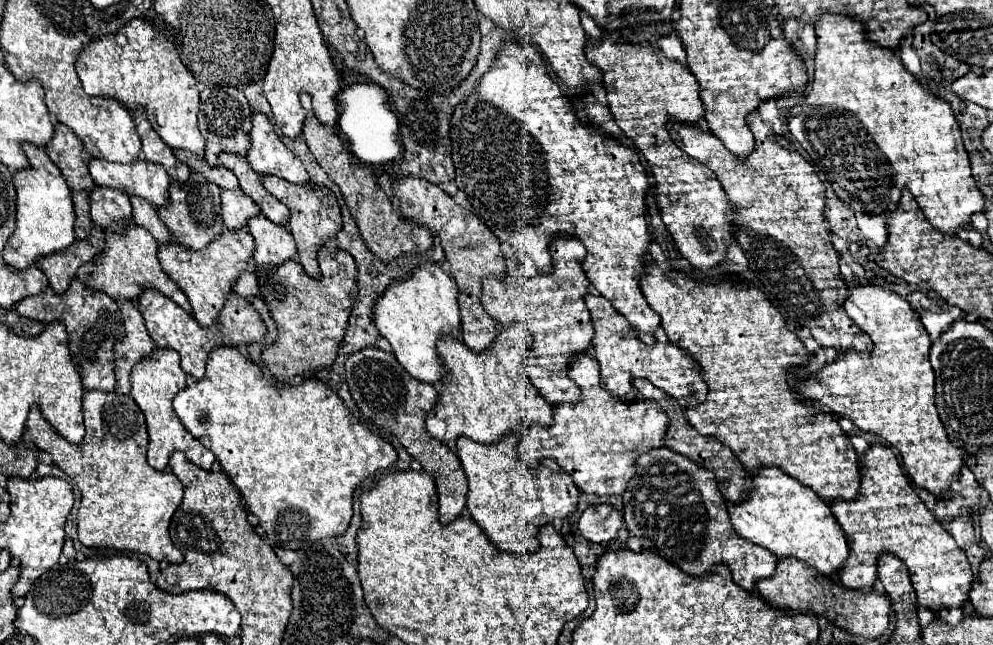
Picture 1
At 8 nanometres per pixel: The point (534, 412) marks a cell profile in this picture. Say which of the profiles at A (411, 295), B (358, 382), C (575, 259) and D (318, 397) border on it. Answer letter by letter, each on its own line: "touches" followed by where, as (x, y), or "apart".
A: touches (440, 354)
B: touches (427, 430)
C: touches (526, 361)
D: apart

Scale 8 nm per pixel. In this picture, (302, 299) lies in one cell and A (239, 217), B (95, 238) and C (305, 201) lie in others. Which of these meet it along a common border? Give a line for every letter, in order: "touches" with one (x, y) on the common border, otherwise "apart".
A: apart
B: apart
C: touches (319, 266)

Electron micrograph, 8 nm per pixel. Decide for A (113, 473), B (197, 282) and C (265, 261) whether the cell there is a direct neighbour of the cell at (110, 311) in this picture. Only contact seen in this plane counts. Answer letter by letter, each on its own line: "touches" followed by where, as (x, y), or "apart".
A: touches (100, 389)
B: apart
C: apart

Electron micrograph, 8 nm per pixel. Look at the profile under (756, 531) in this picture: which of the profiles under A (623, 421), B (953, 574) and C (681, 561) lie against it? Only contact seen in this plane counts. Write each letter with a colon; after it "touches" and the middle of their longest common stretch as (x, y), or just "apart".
A: apart
B: touches (844, 536)
C: touches (749, 540)

